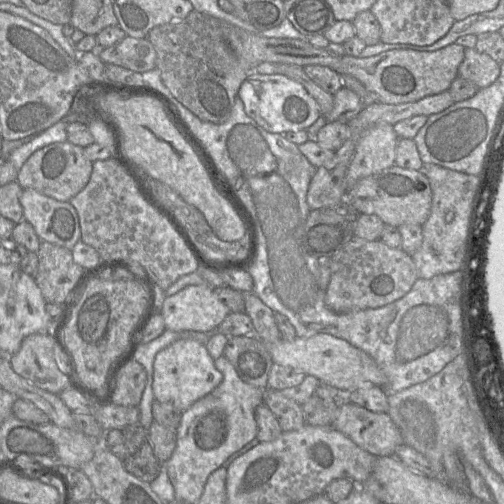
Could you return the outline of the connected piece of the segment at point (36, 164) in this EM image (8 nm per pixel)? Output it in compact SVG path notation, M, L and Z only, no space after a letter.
M69 141L53 143L36 150L19 170L17 182L23 189L37 192L61 202L69 202L88 184L93 162L84 155L84 148Z

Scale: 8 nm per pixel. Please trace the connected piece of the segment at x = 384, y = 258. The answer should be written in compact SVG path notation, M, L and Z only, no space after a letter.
M355 235L330 257L330 271L325 304L335 313L385 306L407 294L418 279L414 261L403 250L390 248L380 239L367 241Z

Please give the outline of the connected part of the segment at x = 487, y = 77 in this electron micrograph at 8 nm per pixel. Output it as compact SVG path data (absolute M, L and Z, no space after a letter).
M465 48L457 76L473 83L478 89L490 86L500 74L500 63L475 48Z

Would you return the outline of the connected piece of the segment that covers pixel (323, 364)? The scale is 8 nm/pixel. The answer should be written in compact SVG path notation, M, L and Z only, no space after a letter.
M330 334L296 337L292 341L281 338L273 343L265 343L265 346L274 363L291 367L305 375L312 375L319 382L325 382L341 392L350 392L367 385L387 386L386 376L367 353Z

